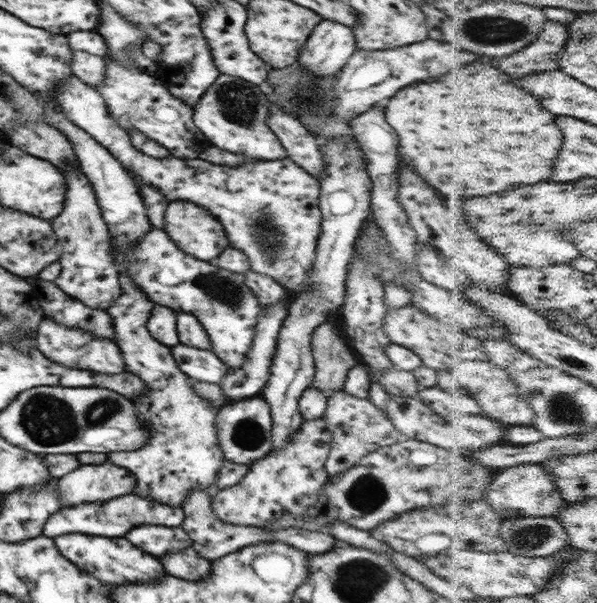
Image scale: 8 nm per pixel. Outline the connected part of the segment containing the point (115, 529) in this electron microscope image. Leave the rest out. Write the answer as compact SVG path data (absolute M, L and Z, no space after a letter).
M125 495L125 497L117 497L117 499L111 499L105 503L97 503L97 505L87 503L87 505L77 505L77 507L65 507L47 519L43 535L57 537L57 535L65 535L65 533L83 533L83 535L101 535L101 537L123 537L127 531L131 531L133 527L139 527L139 525L177 527L183 523L183 517L185 517L185 513L181 507L177 509L177 507L161 505L153 499Z

